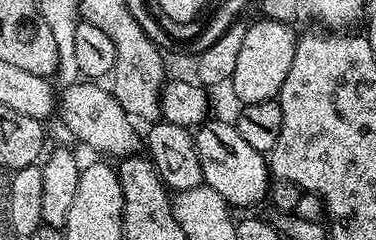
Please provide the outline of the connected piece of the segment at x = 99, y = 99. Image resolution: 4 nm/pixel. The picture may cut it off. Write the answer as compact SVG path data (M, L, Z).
M79 82L67 88L61 89L62 96L62 121L61 123L70 131L71 137L82 144L87 144L94 152L103 152L106 158L125 158L133 156L140 148L140 132L137 132L135 121L120 106L120 102L109 87L101 88L98 82Z

